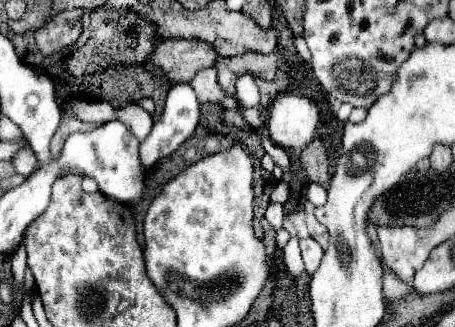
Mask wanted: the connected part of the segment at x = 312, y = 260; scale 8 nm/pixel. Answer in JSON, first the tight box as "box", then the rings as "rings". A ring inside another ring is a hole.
{"box":[300,237,324,275],"rings":[[[310,237],[300,241],[300,249],[302,249],[302,259],[304,259],[304,265],[306,265],[306,271],[312,275],[318,269],[324,251],[322,251],[320,243],[316,239],[310,239]]]}

